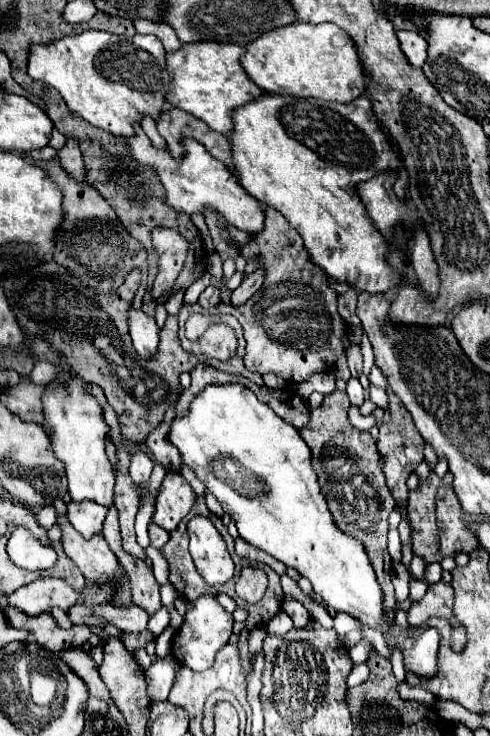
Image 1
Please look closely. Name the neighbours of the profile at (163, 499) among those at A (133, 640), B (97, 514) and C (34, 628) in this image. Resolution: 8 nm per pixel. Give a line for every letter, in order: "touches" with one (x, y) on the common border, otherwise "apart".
A: apart
B: apart
C: apart

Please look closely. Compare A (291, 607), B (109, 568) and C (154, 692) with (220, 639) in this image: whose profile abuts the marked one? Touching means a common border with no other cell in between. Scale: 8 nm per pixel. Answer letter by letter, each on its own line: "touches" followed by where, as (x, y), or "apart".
A: apart
B: apart
C: touches (176, 659)

